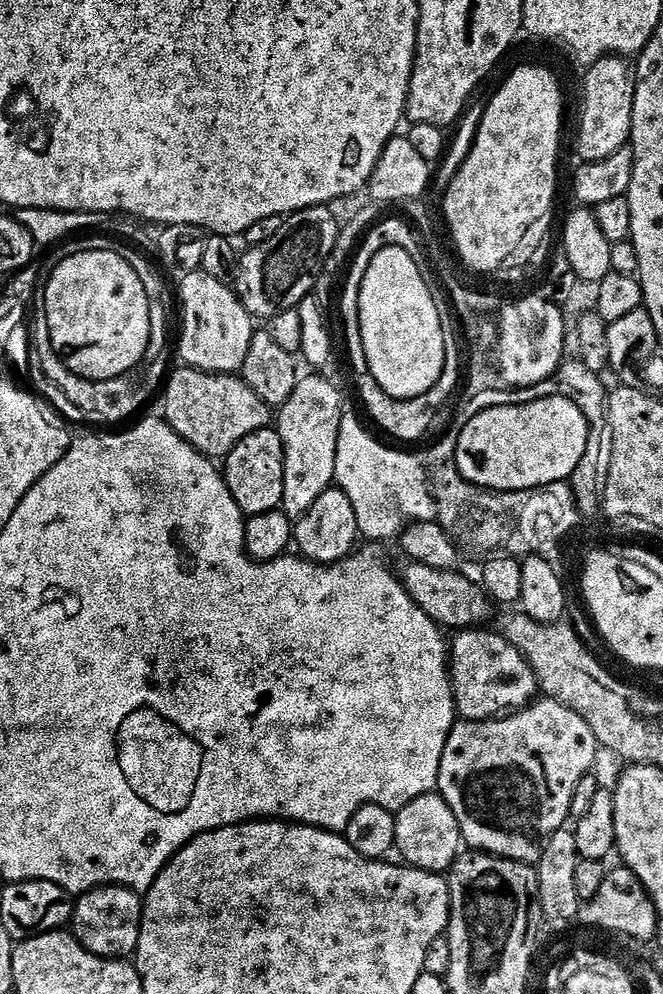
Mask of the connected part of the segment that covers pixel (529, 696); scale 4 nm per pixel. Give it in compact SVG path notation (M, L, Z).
M483 627L468 628L457 631L450 640L450 675L456 710L463 719L477 722L488 722L497 714L523 709L538 696L533 661L498 631L484 631Z

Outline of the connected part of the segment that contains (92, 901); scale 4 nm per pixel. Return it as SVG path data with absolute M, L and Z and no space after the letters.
M101 886L85 891L81 900L75 901L70 921L70 931L79 940L86 950L90 950L95 956L105 958L128 958L135 953L140 941L140 922L144 919L146 911L141 897L132 889L123 886Z

